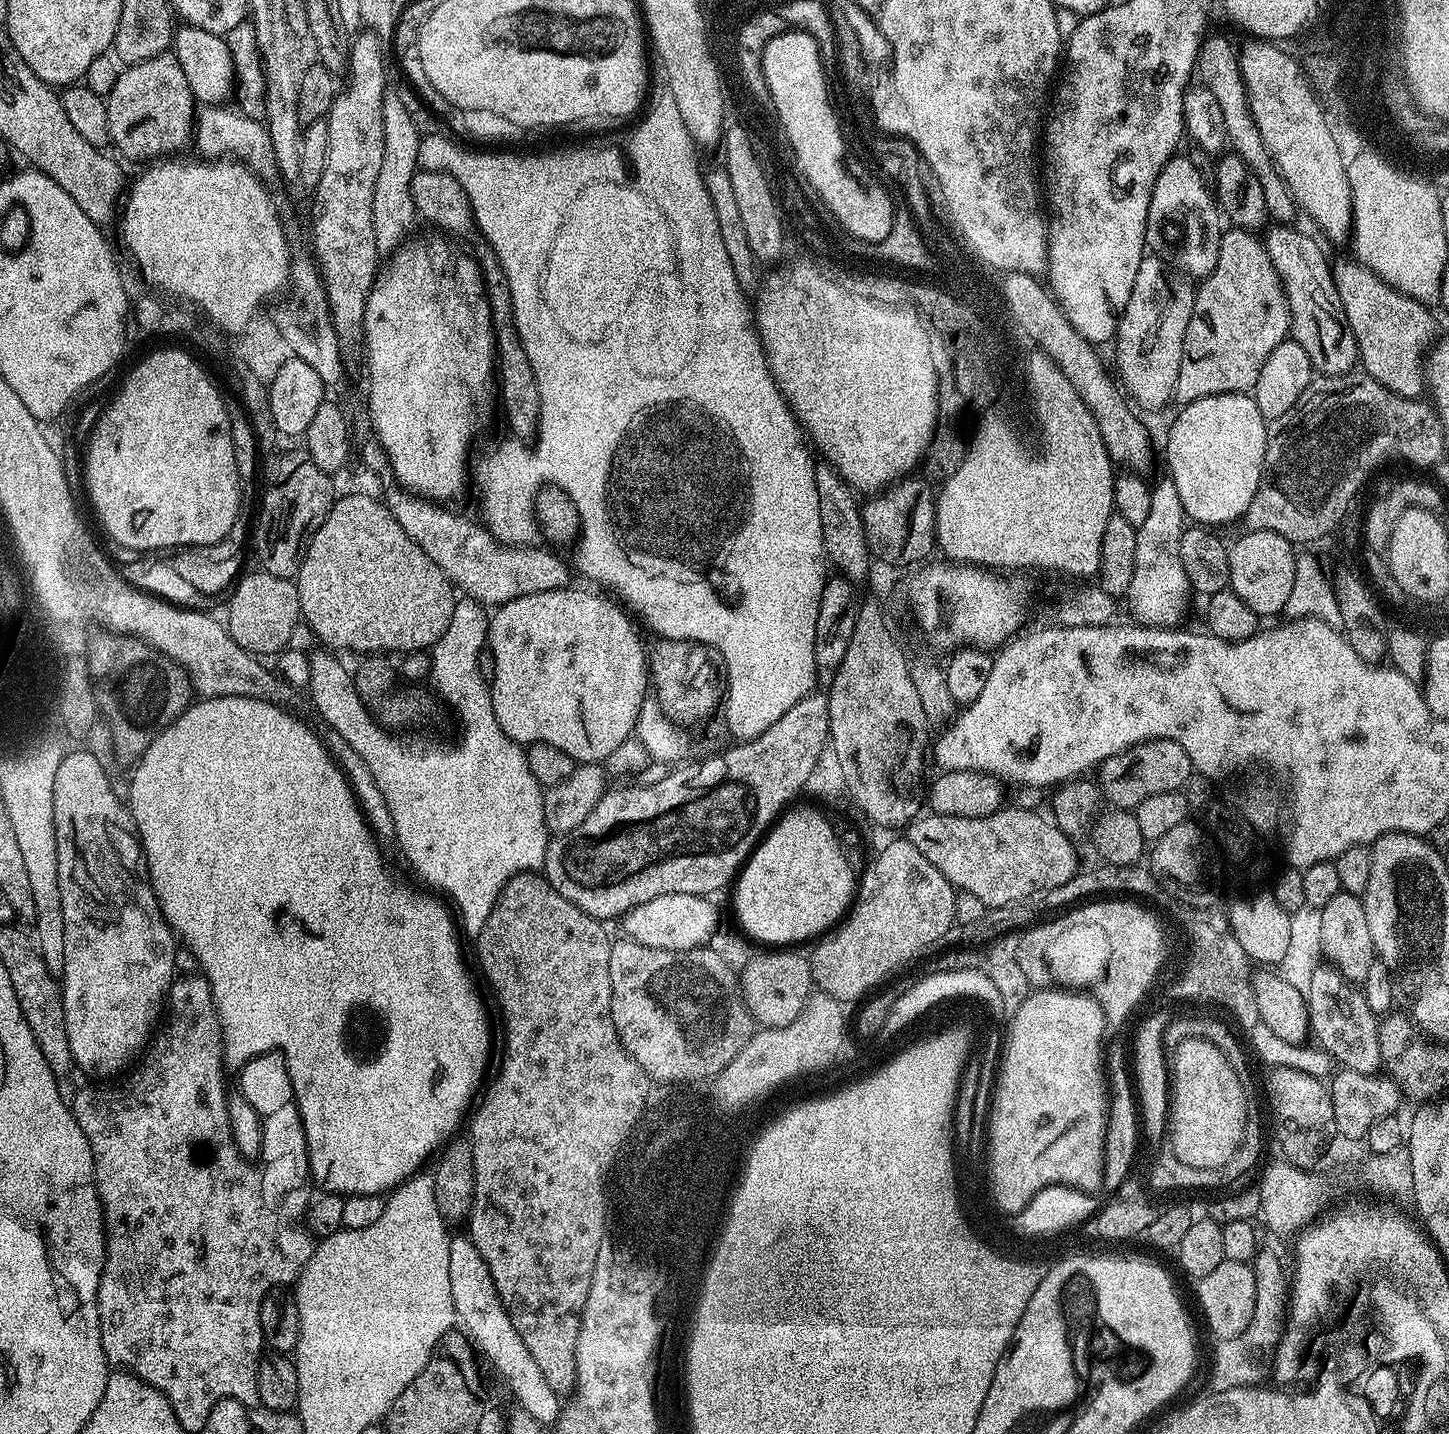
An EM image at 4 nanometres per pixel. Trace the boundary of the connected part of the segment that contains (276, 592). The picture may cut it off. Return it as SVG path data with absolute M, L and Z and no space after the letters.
M257 570L249 576L240 576L231 592L232 601L228 604L226 627L247 652L260 658L269 658L268 656L275 657L291 645L288 643L296 632L296 623L299 625L302 620L300 595L292 580L283 580L269 572Z

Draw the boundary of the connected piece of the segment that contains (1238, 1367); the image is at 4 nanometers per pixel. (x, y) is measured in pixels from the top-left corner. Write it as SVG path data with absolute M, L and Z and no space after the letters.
M1266 1254L1257 1255L1254 1261L1257 1294L1254 1297L1254 1314L1250 1324L1240 1337L1219 1341L1212 1356L1211 1391L1247 1388L1261 1383L1264 1371L1269 1371L1278 1345L1286 1331L1286 1309L1290 1304L1289 1285L1284 1269L1275 1262L1268 1262Z

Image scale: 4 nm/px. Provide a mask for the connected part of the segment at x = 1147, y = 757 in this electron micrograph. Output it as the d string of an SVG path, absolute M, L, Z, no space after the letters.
M1147 740L1122 754L1106 758L1100 763L1098 775L1098 787L1103 799L1107 803L1109 800L1113 809L1134 810L1146 798L1154 798L1154 794L1181 791L1185 787L1183 784L1187 785L1193 779L1194 769L1190 754L1186 754L1178 742Z

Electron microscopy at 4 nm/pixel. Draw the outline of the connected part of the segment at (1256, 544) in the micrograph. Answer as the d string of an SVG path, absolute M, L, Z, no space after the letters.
M1270 530L1257 532L1245 531L1228 550L1230 558L1230 578L1228 583L1234 594L1250 606L1257 616L1280 616L1286 606L1286 598L1290 598L1290 590L1294 587L1294 566L1298 555L1291 540L1282 538L1282 534L1274 534Z

